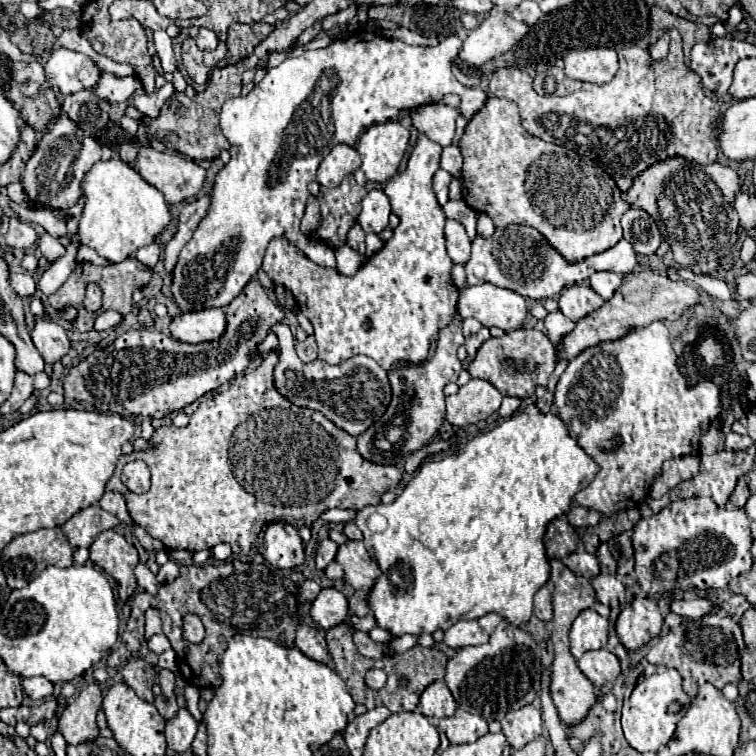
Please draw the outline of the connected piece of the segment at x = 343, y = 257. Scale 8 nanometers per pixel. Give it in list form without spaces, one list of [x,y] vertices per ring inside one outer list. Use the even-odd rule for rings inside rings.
[[[342,245],[342,247],[334,249],[334,253],[336,253],[336,269],[342,275],[354,275],[358,271],[358,267],[362,265],[362,261],[366,259],[366,255],[354,251],[348,245]]]

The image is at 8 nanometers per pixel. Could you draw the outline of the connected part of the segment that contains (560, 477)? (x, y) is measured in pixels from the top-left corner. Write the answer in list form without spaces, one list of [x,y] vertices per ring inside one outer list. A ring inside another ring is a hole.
[[[528,405],[522,413],[512,415],[508,421],[502,421],[494,429],[480,433],[478,437],[474,437],[472,441],[468,441],[458,455],[450,455],[450,457],[446,457],[442,461],[424,463],[414,473],[414,477],[410,479],[410,483],[404,487],[404,491],[398,495],[398,499],[394,503],[390,503],[390,505],[382,505],[380,503],[376,507],[370,505],[366,509],[360,509],[356,513],[356,517],[354,517],[354,523],[364,533],[364,545],[368,549],[372,561],[376,559],[376,563],[378,563],[378,567],[382,571],[380,577],[376,579],[376,583],[372,585],[370,593],[368,593],[368,607],[374,613],[376,625],[382,627],[382,629],[386,629],[386,631],[390,631],[392,637],[400,637],[404,633],[410,633],[410,635],[418,637],[422,633],[434,633],[436,629],[448,629],[458,619],[480,619],[486,613],[498,613],[500,617],[504,617],[506,621],[510,621],[514,627],[520,627],[520,625],[528,623],[528,619],[532,615],[534,593],[550,577],[550,565],[548,565],[546,549],[544,549],[544,543],[542,543],[542,537],[546,533],[546,525],[554,517],[558,517],[558,515],[562,515],[562,513],[566,513],[570,509],[572,497],[578,493],[578,489],[584,489],[594,479],[596,473],[598,473],[598,465],[568,435],[568,429],[562,423],[562,419],[558,415],[554,415],[554,413],[546,413],[546,415],[540,413],[536,409],[536,405]]]

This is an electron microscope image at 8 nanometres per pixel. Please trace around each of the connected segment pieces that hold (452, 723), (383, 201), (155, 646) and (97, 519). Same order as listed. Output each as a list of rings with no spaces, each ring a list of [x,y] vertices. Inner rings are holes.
[[[456,709],[452,717],[440,719],[438,729],[446,733],[450,743],[470,743],[488,733],[488,723],[478,715]]]
[[[372,189],[364,199],[362,199],[362,211],[358,217],[358,223],[366,233],[374,231],[380,233],[388,225],[390,217],[390,201],[382,189]]]
[[[158,633],[158,635],[154,635],[154,637],[148,639],[148,649],[154,651],[156,655],[160,655],[160,653],[164,653],[164,651],[170,649],[170,641],[166,639],[164,633]]]
[[[92,505],[92,507],[78,511],[76,515],[72,515],[62,525],[62,531],[68,537],[70,545],[76,549],[76,547],[90,547],[98,533],[112,529],[114,525],[118,525],[118,519],[114,521],[112,513],[104,511],[102,507]]]

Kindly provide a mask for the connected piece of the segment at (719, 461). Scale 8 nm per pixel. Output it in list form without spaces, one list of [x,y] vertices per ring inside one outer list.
[[[718,451],[714,455],[700,455],[700,473],[678,485],[680,497],[710,497],[718,507],[724,507],[730,493],[736,487],[740,475],[750,471],[754,455],[748,451],[726,453]]]

